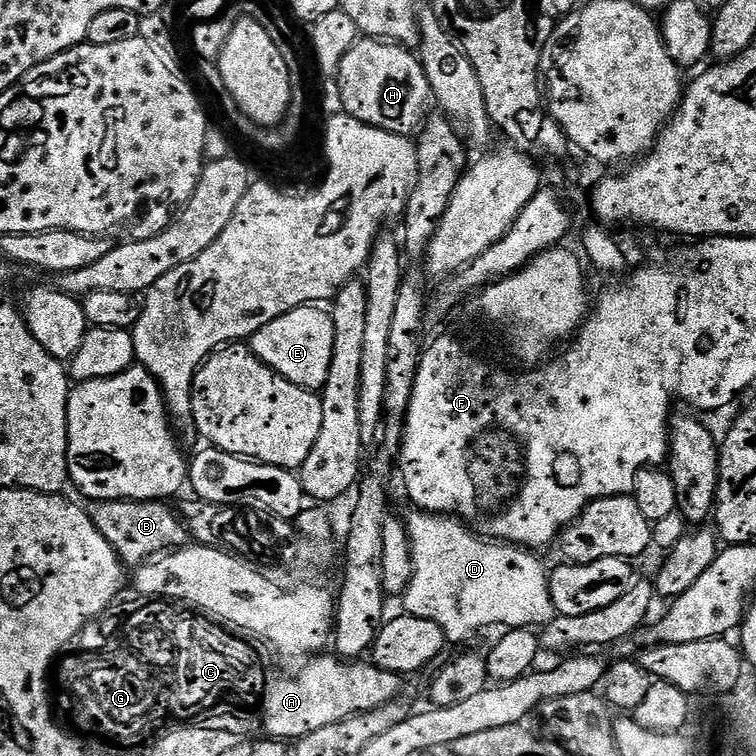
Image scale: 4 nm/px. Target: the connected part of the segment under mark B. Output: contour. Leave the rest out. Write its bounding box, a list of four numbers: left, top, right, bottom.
[86,500,189,566]

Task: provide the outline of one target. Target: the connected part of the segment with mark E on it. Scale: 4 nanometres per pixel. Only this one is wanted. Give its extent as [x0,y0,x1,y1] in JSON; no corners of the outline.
[250,306,334,390]

